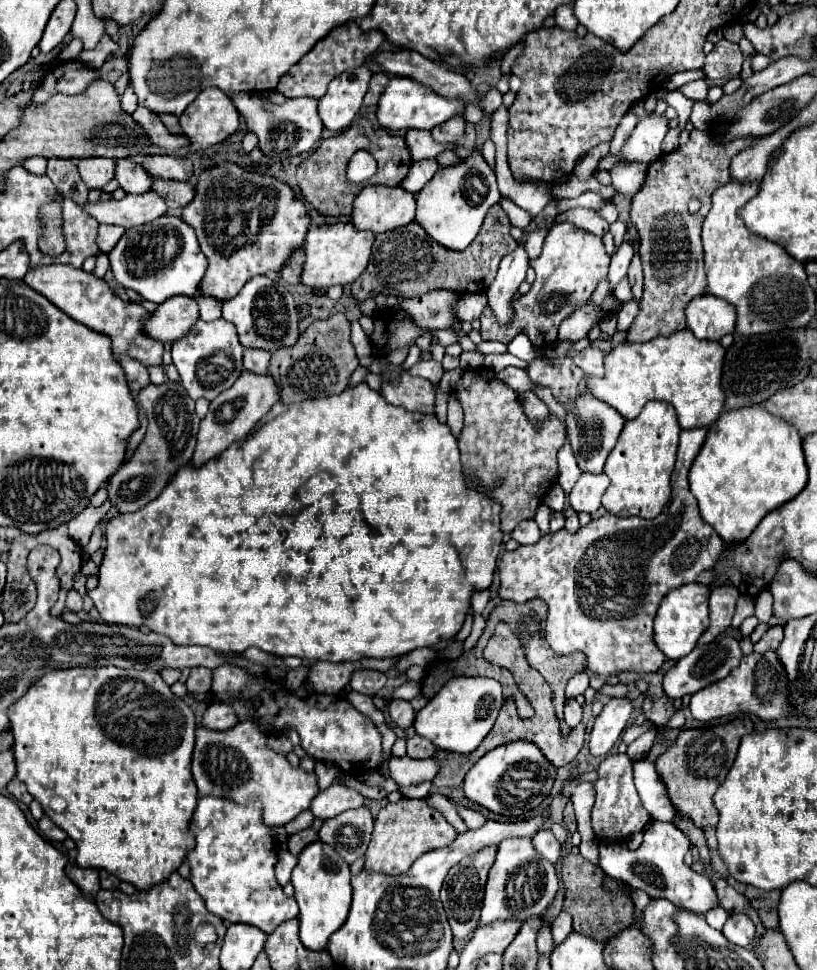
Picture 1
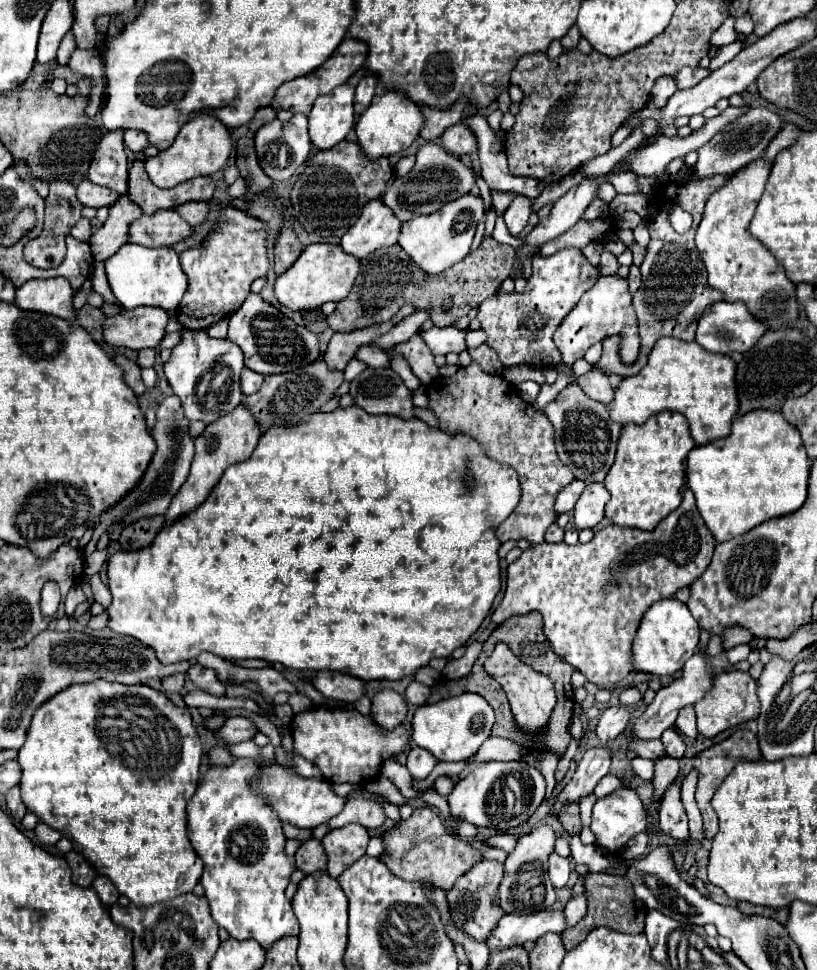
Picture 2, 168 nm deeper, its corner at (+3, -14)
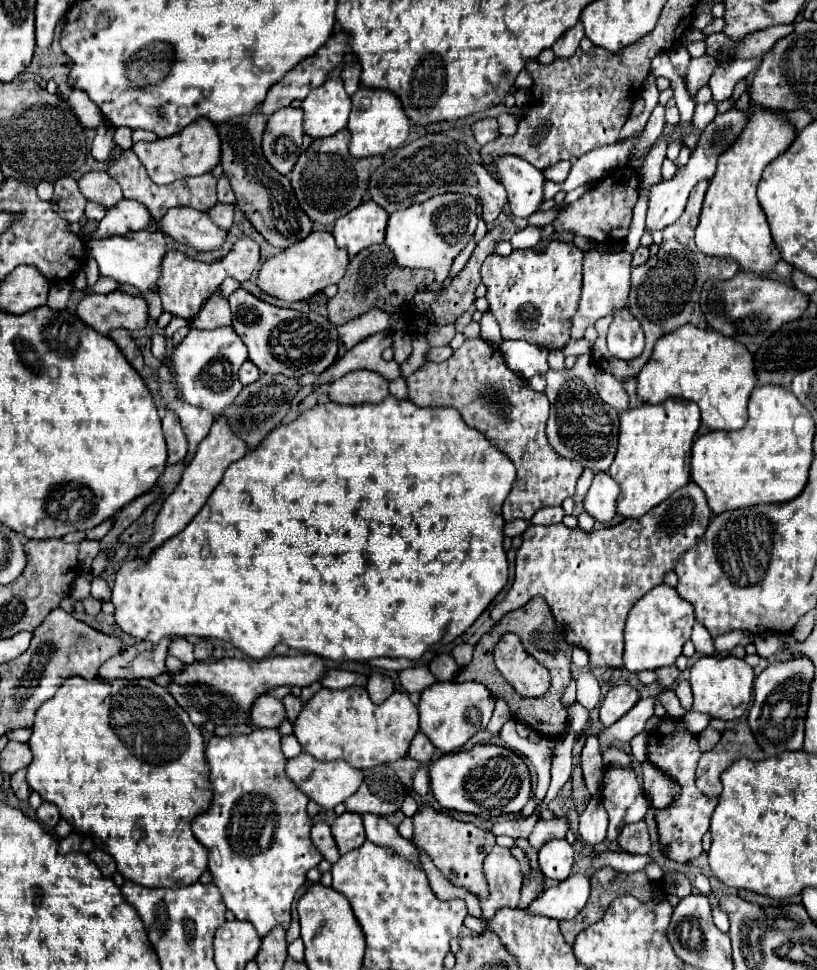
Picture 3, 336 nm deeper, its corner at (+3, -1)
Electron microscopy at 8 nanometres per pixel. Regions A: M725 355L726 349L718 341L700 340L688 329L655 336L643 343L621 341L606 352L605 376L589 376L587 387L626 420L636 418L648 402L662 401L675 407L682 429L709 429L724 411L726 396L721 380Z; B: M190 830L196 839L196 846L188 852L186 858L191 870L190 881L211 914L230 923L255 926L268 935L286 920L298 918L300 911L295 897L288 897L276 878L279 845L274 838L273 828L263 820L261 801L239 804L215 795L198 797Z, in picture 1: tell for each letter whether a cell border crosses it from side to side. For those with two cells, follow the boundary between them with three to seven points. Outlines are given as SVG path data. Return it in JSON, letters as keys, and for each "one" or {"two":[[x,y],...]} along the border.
{"A":"one","B":"one"}

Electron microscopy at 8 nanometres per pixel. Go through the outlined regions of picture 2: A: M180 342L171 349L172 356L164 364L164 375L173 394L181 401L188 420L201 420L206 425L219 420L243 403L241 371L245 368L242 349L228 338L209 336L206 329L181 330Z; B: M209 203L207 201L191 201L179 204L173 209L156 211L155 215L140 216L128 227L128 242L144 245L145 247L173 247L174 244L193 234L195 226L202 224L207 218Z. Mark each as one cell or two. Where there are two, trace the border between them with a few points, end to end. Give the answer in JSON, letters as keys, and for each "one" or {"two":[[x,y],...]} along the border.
{"A":"one","B":{"two":[[172,209],[183,218],[193,227]]}}

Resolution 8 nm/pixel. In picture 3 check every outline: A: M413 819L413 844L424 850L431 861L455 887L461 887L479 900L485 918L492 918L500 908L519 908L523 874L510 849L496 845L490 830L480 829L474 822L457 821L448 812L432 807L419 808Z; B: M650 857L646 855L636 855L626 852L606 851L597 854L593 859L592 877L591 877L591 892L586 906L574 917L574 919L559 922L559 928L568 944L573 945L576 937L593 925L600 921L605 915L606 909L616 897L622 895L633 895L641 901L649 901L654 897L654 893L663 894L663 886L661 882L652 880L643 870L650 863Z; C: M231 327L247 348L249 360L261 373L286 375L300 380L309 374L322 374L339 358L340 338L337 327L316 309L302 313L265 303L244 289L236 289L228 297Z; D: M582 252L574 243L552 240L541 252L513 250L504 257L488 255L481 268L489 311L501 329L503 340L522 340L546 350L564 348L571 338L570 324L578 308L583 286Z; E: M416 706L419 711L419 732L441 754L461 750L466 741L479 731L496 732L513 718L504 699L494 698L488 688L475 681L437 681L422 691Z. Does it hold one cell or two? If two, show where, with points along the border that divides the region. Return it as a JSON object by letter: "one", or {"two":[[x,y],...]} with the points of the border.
{"A":{"two":[[495,844],[482,863],[484,877],[488,886],[488,895],[479,900]]},"B":{"two":[[642,870],[623,872],[605,865],[593,871]]},"C":"one","D":"one","E":{"two":[[495,698],[493,711],[485,726],[486,729]]}}

